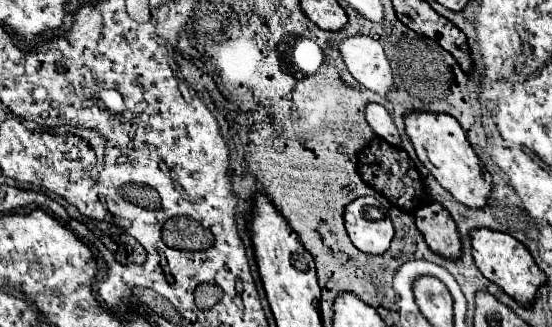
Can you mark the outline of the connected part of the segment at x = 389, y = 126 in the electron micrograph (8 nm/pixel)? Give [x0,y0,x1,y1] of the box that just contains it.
[365,104,401,146]

